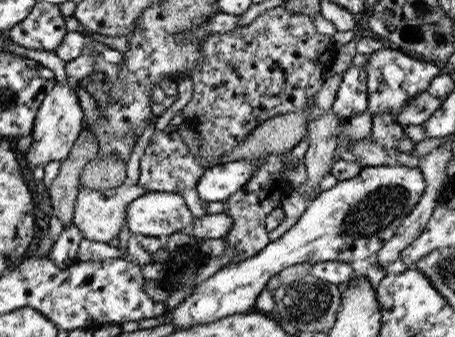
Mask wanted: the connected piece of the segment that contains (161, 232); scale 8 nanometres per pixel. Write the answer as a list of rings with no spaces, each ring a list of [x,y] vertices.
[[[152,191],[132,201],[126,211],[133,233],[164,239],[191,225],[193,213],[178,193]]]

